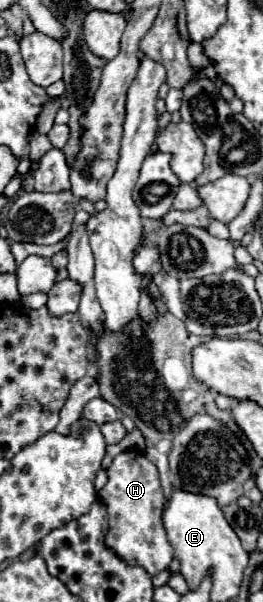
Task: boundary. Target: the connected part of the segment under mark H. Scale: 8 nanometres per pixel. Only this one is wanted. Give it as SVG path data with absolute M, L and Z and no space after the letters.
M123 451L107 469L107 483L99 493L99 501L107 509L109 533L105 537L107 549L129 565L147 569L149 575L161 573L173 559L173 549L167 541L167 533L161 523L163 513L163 489L159 483L157 467L149 459L139 459L141 453Z

